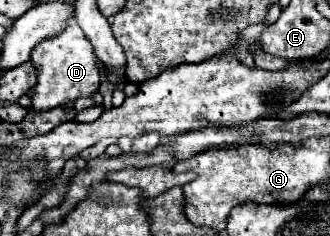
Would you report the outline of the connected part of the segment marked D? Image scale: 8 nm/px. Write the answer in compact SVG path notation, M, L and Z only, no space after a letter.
M70 16L66 20L66 26L58 36L40 40L30 60L38 68L38 84L34 86L32 96L34 110L50 110L80 96L92 96L100 88L100 66L96 62L96 52L78 26L76 16Z

